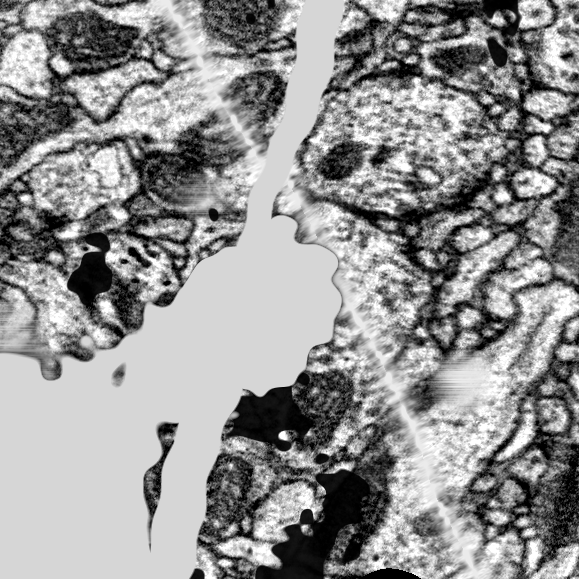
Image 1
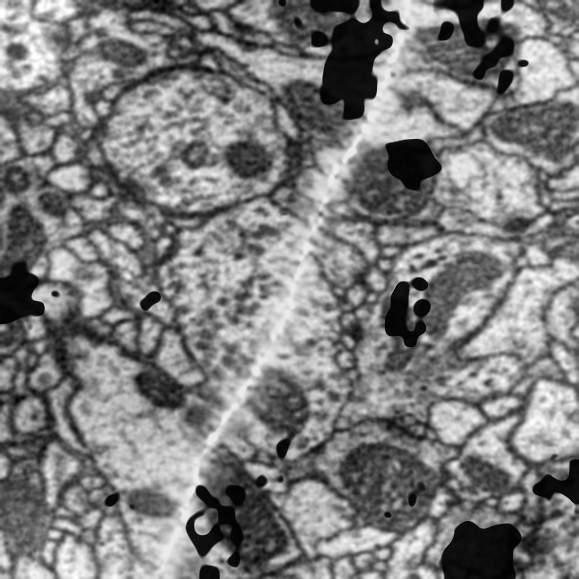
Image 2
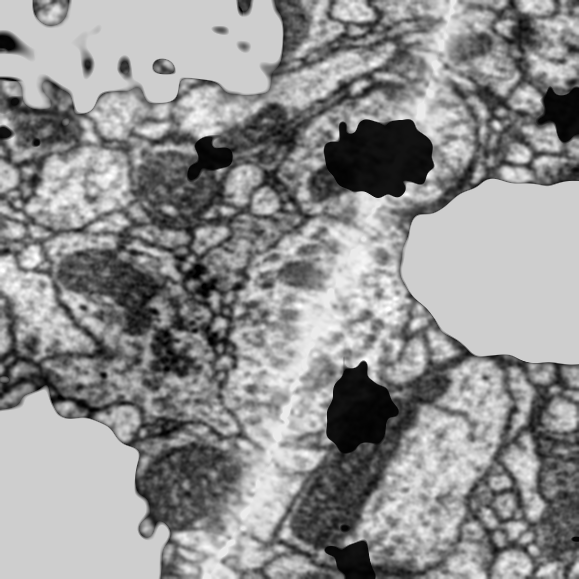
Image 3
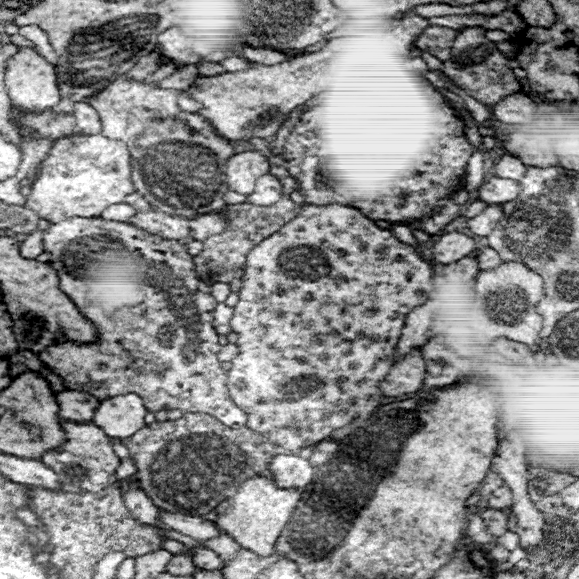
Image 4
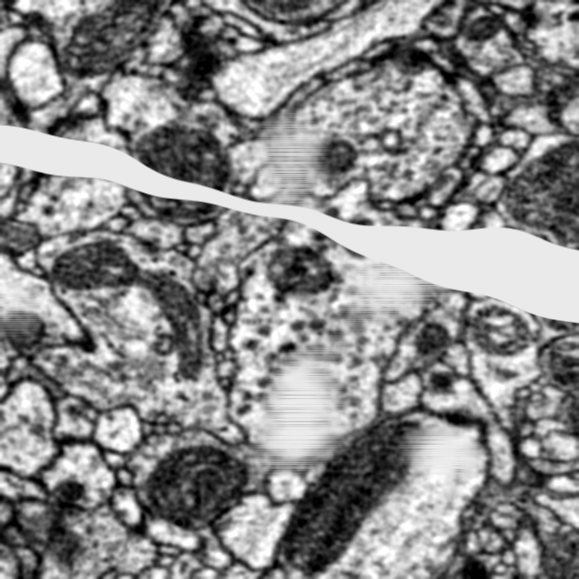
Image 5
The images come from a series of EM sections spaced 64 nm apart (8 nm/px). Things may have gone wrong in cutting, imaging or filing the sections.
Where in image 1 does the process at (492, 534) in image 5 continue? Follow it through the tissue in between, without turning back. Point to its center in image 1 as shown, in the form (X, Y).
(510, 492)

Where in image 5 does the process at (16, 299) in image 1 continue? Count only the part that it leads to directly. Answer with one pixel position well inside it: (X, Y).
(1, 354)

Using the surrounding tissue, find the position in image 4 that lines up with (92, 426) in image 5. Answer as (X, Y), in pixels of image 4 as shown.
(95, 415)

